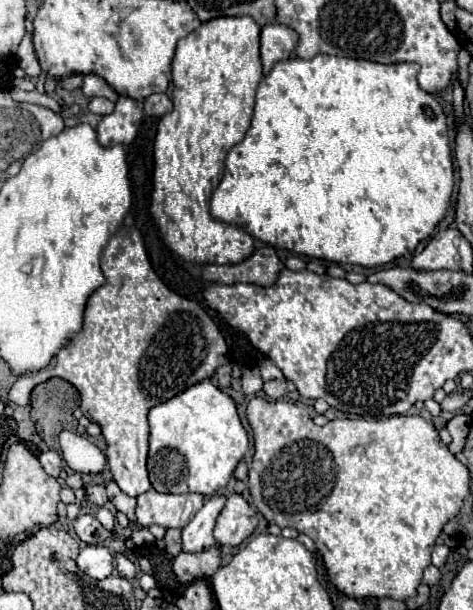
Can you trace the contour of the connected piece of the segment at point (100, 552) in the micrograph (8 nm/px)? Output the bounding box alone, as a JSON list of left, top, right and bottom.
[77,545,115,579]

